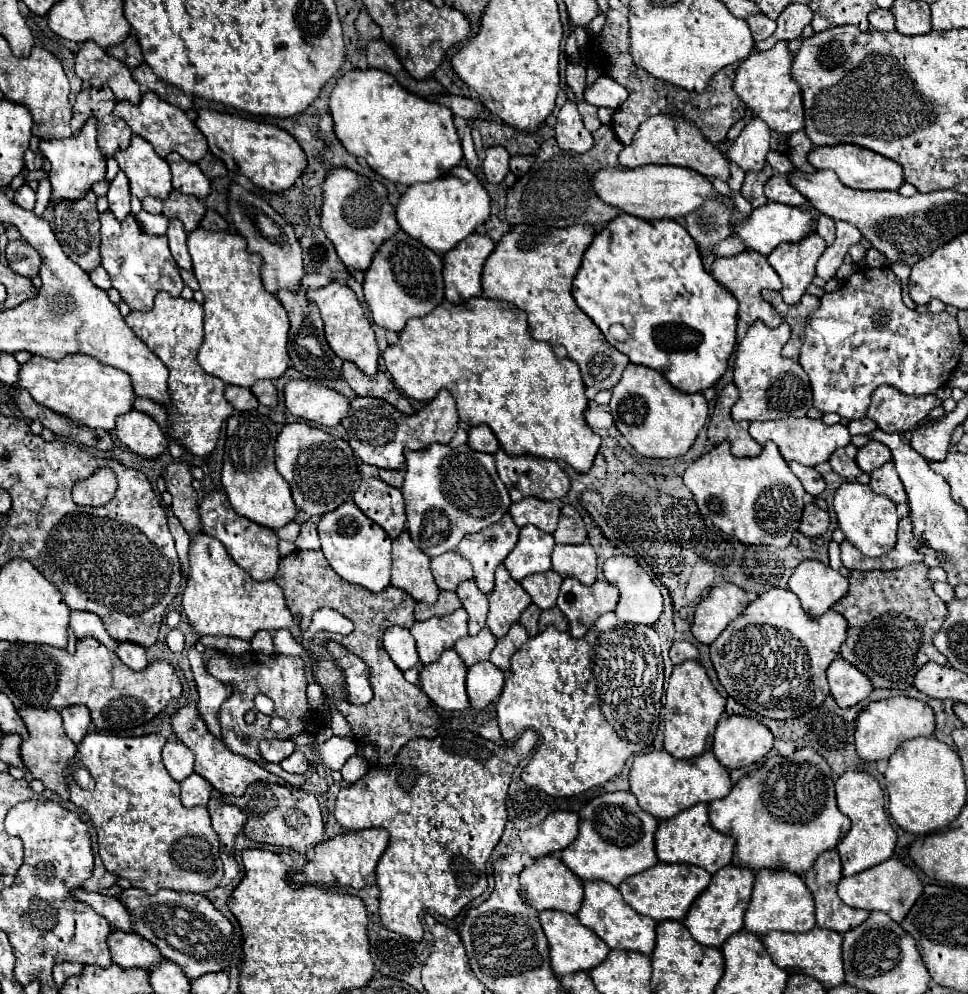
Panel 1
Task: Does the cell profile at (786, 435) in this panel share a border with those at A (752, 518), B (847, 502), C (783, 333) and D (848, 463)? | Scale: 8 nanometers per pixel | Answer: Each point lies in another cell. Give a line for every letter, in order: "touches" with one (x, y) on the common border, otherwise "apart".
A: touches (777, 448)
B: apart
C: touches (778, 418)
D: touches (837, 448)

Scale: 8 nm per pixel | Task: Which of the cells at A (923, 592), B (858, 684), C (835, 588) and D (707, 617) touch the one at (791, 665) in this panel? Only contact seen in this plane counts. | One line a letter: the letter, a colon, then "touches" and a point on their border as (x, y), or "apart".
A: touches (847, 627)
B: touches (826, 674)
C: touches (803, 608)
D: touches (730, 622)

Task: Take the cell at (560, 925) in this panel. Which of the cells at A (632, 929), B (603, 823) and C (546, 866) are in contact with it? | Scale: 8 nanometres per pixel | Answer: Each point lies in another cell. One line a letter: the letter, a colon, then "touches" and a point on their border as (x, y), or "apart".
A: touches (593, 931)
B: apart
C: touches (559, 910)

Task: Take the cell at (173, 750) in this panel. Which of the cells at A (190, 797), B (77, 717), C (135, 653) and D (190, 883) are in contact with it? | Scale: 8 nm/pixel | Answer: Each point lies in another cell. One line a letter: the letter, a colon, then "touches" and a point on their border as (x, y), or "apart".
A: touches (186, 776)
B: apart
C: apart
D: touches (165, 766)

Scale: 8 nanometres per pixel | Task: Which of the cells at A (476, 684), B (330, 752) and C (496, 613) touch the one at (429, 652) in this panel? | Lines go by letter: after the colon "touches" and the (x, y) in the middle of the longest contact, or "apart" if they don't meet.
A: apart
B: apart
C: apart

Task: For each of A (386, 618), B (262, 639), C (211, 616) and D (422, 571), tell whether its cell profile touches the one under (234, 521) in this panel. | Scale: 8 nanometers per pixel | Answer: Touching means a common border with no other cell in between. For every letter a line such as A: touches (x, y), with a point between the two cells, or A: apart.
A: touches (278, 568)
B: apart
C: touches (234, 560)
D: apart

